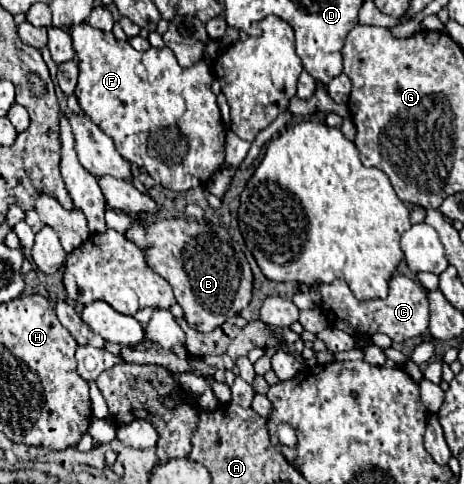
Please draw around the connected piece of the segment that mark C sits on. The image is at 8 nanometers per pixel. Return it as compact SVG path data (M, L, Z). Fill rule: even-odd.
M394 274L388 280L390 294L386 300L358 300L352 290L344 282L334 282L334 284L300 284L300 292L310 292L316 290L322 300L322 312L328 318L330 326L354 336L354 338L364 338L364 336L374 336L376 332L382 332L390 336L394 342L406 342L416 336L422 336L428 332L428 322L430 322L430 310L428 310L428 288L424 288L420 282Z

